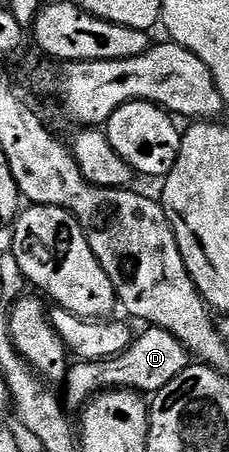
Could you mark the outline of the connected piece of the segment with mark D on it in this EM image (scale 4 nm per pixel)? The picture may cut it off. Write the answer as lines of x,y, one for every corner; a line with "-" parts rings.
153,326
143,331
145,332
139,333
134,338
128,349
111,360
74,362
66,370
65,380
61,387
63,388
61,397
66,406
82,408
101,392
114,388
152,395
162,390
167,383
191,364
189,350
183,347
170,332

